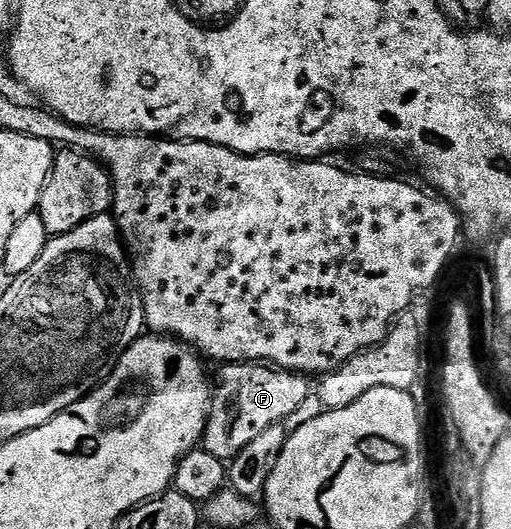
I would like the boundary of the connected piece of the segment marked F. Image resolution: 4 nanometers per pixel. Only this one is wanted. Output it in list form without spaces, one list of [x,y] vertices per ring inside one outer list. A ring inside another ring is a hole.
[[[225,363],[219,368],[220,383],[214,387],[214,402],[212,411],[208,415],[208,424],[204,430],[204,438],[202,440],[203,450],[210,452],[214,457],[230,461],[234,457],[238,457],[238,453],[242,453],[242,449],[246,449],[246,445],[250,445],[250,441],[254,441],[254,437],[259,437],[266,429],[270,429],[270,425],[278,425],[288,421],[288,418],[303,405],[308,399],[308,394],[313,394],[312,387],[305,376],[299,375],[297,371],[284,371],[280,367],[273,367],[258,363]]]

